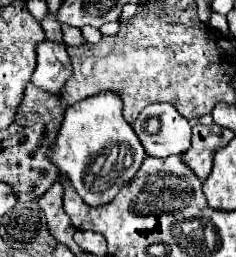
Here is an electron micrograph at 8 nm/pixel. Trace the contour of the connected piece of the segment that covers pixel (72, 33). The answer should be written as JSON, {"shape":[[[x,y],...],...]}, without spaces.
{"shape":[[[62,25],[62,35],[64,35],[64,43],[66,43],[66,45],[78,47],[78,45],[84,43],[84,39],[82,39],[82,35],[80,35],[80,29],[76,29],[76,27],[64,27],[64,25]]]}

